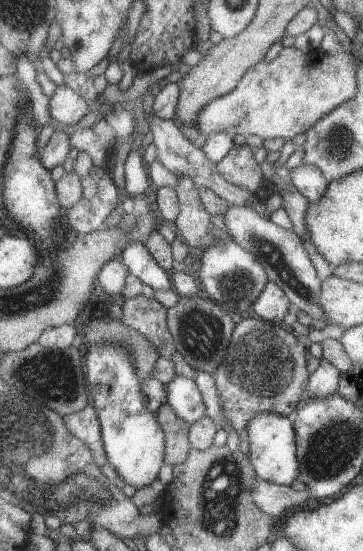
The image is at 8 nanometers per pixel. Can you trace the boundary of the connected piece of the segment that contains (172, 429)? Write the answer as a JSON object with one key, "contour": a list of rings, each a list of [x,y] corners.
{"contour":[[[167,404],[155,413],[155,418],[164,432],[164,464],[171,467],[183,464],[192,446],[187,436],[190,426],[176,416]]]}

